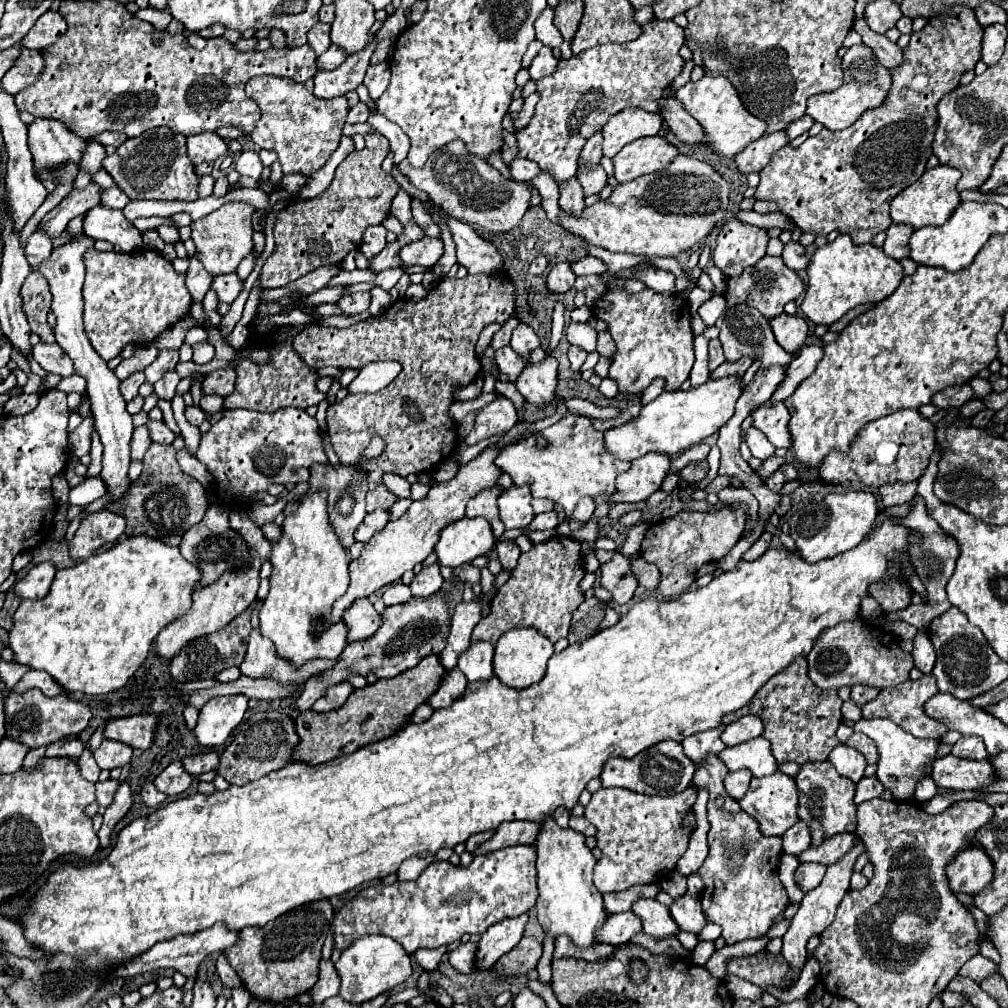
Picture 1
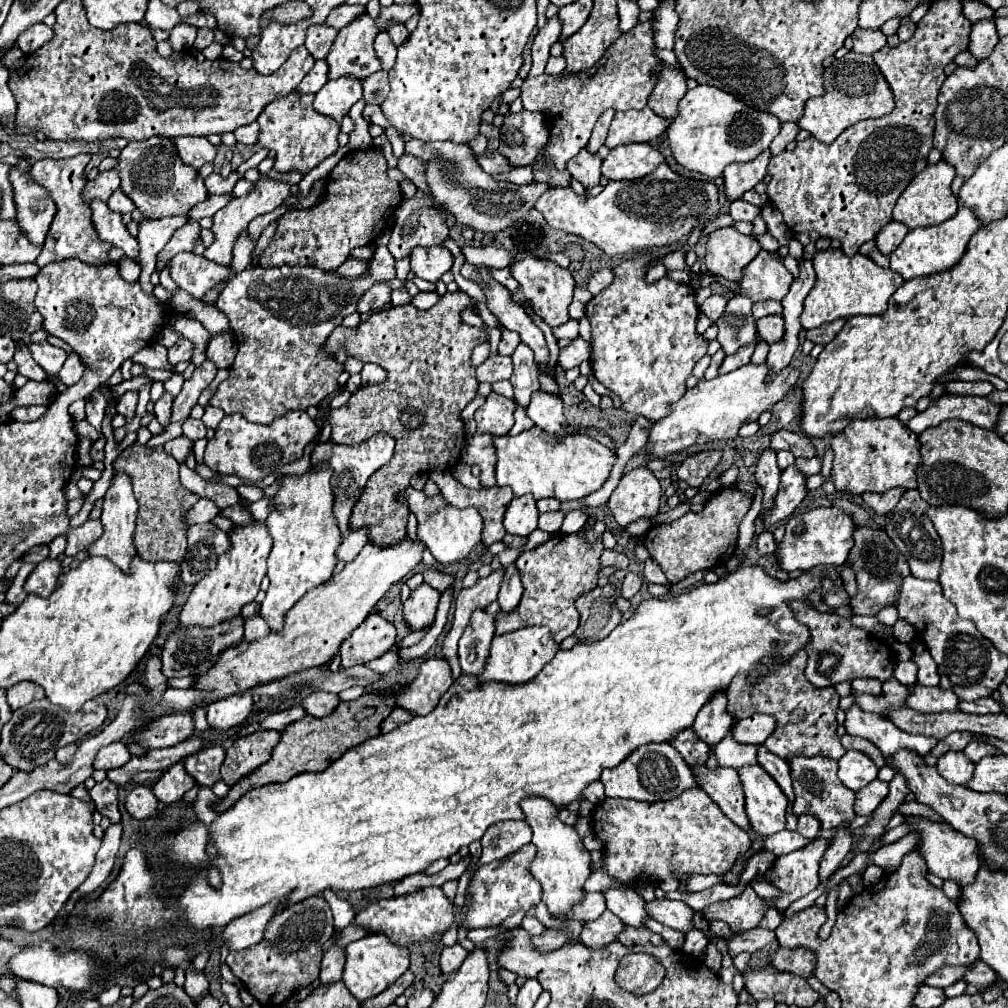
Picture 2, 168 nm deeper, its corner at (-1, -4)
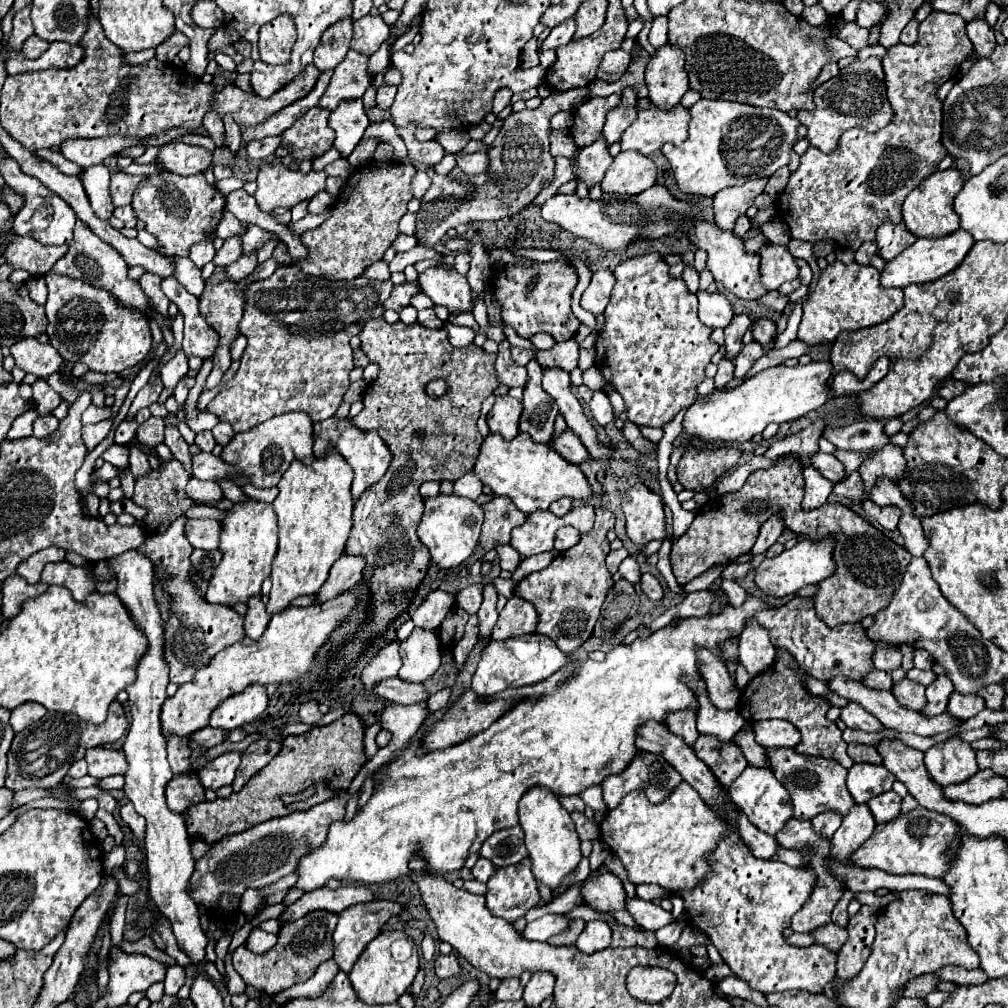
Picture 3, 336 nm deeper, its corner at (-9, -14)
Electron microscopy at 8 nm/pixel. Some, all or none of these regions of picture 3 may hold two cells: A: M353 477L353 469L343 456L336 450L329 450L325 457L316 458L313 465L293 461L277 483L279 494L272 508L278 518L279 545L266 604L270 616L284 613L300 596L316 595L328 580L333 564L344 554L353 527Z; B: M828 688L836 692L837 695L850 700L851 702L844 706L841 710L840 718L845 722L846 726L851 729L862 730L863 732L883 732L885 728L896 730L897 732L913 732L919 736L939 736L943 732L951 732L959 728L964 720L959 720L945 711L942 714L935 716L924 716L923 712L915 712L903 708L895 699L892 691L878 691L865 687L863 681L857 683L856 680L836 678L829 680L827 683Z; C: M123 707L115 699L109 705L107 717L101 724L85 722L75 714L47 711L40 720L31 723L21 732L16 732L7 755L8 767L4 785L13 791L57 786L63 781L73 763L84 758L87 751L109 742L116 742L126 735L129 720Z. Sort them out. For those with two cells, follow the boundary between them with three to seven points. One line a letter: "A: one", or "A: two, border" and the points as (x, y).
A: one
B: two, border (851, 701), (859, 703), (885, 727)
C: one

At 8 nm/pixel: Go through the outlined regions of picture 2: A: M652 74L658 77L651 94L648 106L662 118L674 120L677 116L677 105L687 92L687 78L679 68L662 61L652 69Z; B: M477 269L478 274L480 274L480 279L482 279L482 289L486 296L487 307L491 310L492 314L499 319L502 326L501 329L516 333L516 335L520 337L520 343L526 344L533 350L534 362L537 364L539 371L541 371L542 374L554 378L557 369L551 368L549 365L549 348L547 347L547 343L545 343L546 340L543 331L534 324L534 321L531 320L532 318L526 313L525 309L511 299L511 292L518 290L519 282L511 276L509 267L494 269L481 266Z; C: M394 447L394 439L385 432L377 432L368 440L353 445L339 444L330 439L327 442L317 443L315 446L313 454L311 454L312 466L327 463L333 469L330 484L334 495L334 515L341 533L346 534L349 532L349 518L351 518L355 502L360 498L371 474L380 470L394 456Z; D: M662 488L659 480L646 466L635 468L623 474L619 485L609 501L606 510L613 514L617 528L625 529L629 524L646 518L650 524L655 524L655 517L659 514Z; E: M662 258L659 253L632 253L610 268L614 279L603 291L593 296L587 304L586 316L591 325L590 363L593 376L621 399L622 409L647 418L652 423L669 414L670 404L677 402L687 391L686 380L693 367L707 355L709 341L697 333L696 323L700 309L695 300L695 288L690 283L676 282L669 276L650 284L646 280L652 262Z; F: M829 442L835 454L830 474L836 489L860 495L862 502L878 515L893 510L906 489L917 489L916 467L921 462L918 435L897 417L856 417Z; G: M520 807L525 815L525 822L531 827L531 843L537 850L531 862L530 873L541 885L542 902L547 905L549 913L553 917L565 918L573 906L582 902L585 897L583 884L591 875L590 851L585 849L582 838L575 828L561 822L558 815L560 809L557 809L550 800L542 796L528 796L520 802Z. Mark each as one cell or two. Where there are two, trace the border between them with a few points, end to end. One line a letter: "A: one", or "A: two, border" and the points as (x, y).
A: one
B: two, border (488, 268), (489, 273), (511, 291)
C: one
D: one
E: one
F: two, border (905, 489), (896, 486), (879, 492), (864, 491), (860, 495)
G: one

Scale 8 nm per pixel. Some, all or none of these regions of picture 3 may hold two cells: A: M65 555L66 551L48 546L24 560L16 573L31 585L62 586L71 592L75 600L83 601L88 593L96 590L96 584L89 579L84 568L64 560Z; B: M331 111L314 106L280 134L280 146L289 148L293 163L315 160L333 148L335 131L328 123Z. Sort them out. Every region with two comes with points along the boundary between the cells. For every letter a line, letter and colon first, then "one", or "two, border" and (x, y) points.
A: two, border (63, 560), (49, 562), (39, 576), (40, 582)
B: one

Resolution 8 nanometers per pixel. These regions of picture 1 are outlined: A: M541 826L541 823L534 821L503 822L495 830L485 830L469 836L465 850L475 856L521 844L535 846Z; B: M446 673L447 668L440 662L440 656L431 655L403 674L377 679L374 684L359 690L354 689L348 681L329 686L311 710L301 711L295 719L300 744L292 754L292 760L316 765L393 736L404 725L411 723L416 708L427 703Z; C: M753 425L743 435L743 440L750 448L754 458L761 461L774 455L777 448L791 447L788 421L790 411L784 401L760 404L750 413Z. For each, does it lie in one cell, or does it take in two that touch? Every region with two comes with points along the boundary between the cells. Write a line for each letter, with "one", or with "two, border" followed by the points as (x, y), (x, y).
A: two, border (495, 830), (490, 837), (472, 852)
B: two, border (354, 689), (343, 704), (335, 709), (322, 712), (311, 709)
C: two, border (752, 425), (759, 429), (776, 448)

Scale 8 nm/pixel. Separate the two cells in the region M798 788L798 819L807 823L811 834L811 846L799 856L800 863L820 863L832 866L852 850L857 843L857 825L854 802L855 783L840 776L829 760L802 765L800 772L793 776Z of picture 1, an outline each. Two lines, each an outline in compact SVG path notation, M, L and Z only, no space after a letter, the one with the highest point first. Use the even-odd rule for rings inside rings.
M828 759L824 762L802 765L800 772L793 778L799 795L798 819L807 823L812 846L821 846L822 842L838 833L855 833L857 825L857 805L854 802L855 783L840 776Z
M838 833L832 838L828 838L821 846L809 846L799 856L800 863L820 863L825 866L832 866L840 861L852 850L857 843L857 834L855 833Z

